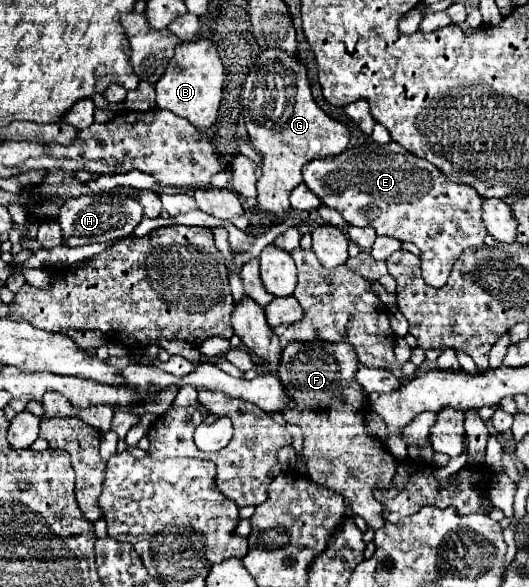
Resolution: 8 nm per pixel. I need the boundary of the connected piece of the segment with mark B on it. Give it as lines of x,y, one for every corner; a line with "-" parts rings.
197,39
179,43
173,59
169,61
163,77
157,81
157,107
169,109
179,117
191,121
197,129
211,127
217,121
217,111
223,95
225,69
217,53
217,45
211,39

